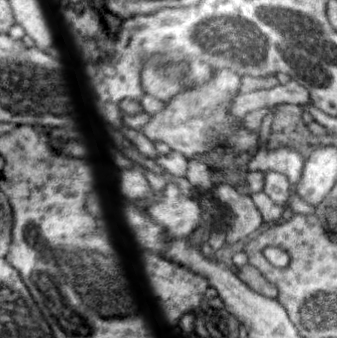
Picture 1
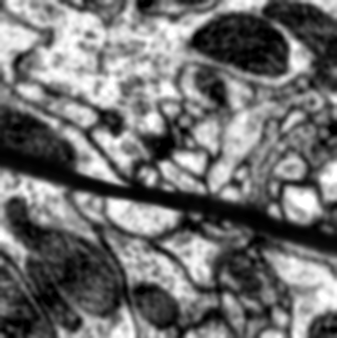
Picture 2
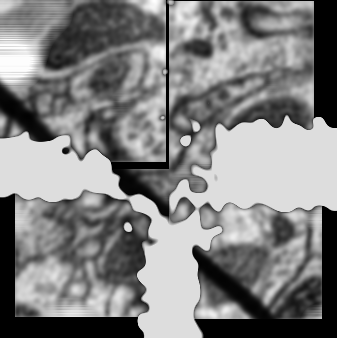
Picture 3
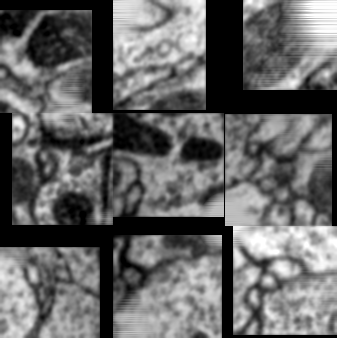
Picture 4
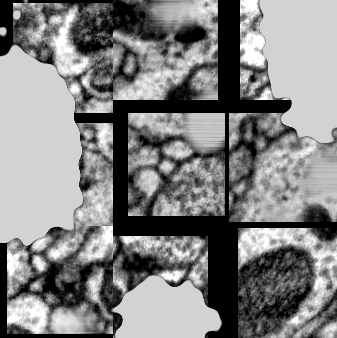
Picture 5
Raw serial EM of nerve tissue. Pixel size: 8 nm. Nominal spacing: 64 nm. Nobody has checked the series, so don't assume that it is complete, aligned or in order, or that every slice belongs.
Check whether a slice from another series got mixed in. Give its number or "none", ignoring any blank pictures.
none

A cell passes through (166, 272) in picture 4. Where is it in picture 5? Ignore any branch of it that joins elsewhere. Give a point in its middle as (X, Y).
(289, 256)

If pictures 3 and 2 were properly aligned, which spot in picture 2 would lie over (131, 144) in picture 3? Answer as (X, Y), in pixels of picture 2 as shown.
(164, 146)

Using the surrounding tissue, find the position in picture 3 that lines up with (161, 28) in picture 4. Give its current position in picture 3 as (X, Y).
(277, 36)

